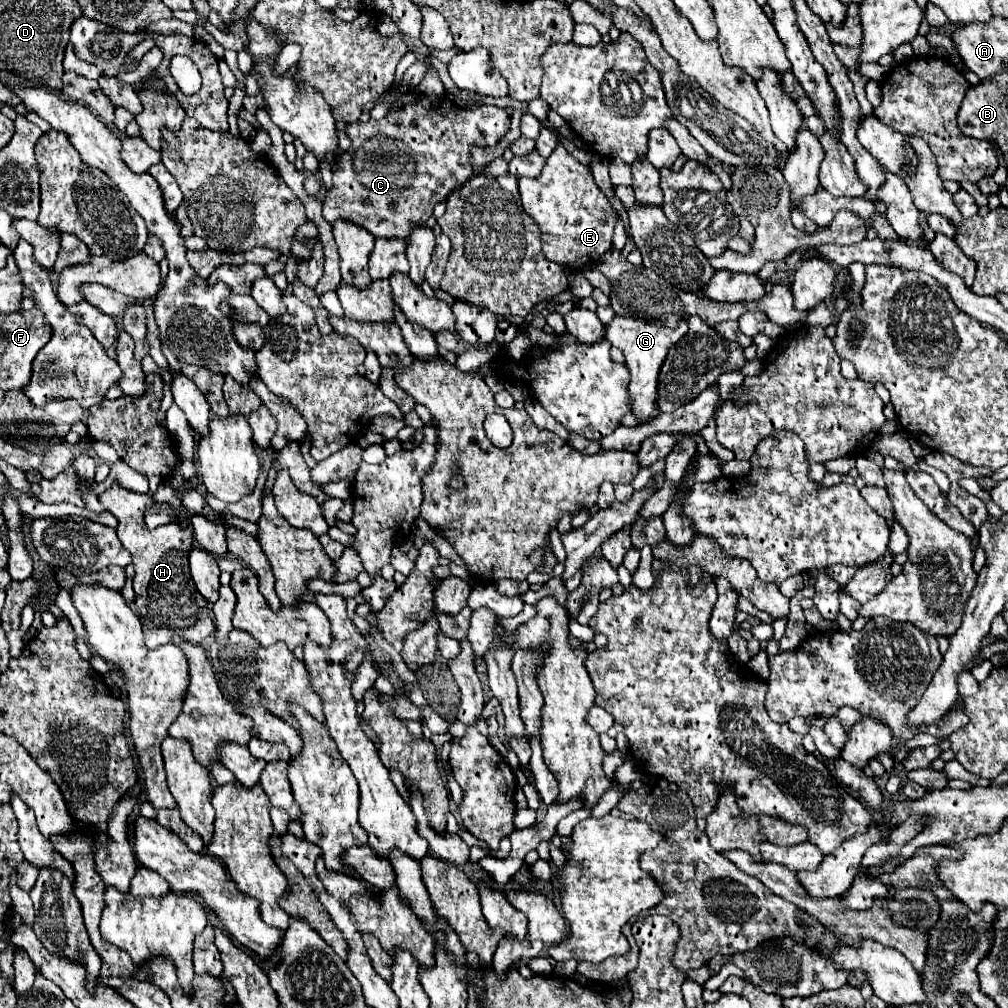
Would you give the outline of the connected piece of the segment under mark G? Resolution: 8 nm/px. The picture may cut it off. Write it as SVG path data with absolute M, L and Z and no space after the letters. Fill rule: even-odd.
M614 315L612 323L606 325L604 339L610 341L614 347L618 347L626 355L626 365L630 369L630 385L628 393L634 399L632 403L632 413L642 419L650 421L654 415L658 415L656 407L656 397L658 397L658 367L662 367L662 359L666 359L666 351L670 343L676 343L684 333L688 331L688 321L682 319L678 327L670 329L662 321L644 321L634 315Z

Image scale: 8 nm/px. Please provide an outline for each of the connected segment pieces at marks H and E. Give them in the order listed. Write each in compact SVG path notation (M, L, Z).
M112 485L110 489L106 489L100 495L100 503L120 521L116 529L118 539L132 553L132 565L136 569L136 597L130 603L130 609L142 623L146 645L150 649L156 649L164 643L170 643L174 635L180 635L190 643L202 643L208 635L214 633L216 627L210 617L210 609L206 607L206 601L198 595L198 589L194 587L188 567L188 555L194 545L192 529L182 527L178 521L170 521L150 531L144 523L144 511L148 507L154 507L152 495L140 495L120 485Z
M562 143L546 159L538 177L518 179L518 191L524 211L540 227L542 253L548 261L572 271L582 271L584 267L594 265L612 247L618 213L608 197L598 189L590 167L572 157Z

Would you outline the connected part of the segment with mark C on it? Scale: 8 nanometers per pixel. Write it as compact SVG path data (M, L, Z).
M420 97L404 111L392 111L384 119L370 119L366 123L356 121L346 125L346 135L352 145L346 153L332 163L332 187L324 195L324 219L334 223L336 219L348 219L362 223L374 237L404 237L410 235L410 227L426 223L432 217L434 205L444 201L456 183L466 181L472 175L470 145L494 147L510 127L510 115L504 109L482 105L480 109L462 109L448 99Z

